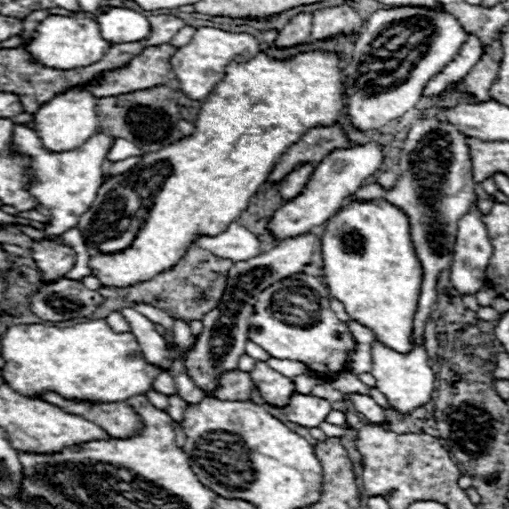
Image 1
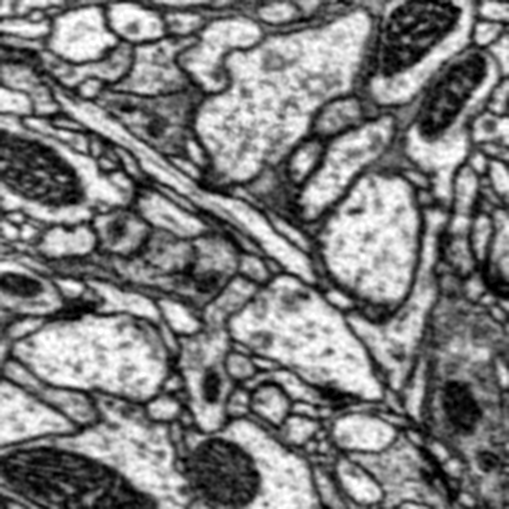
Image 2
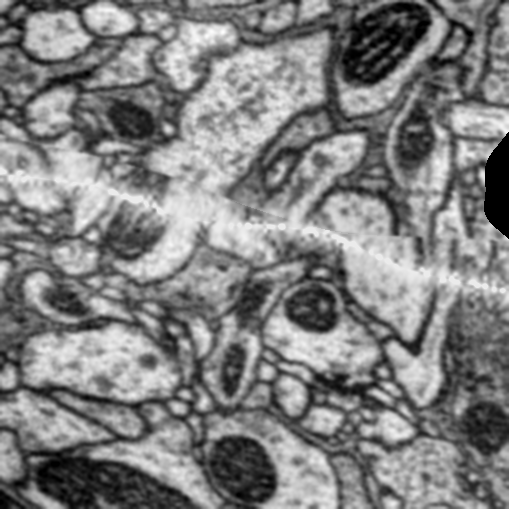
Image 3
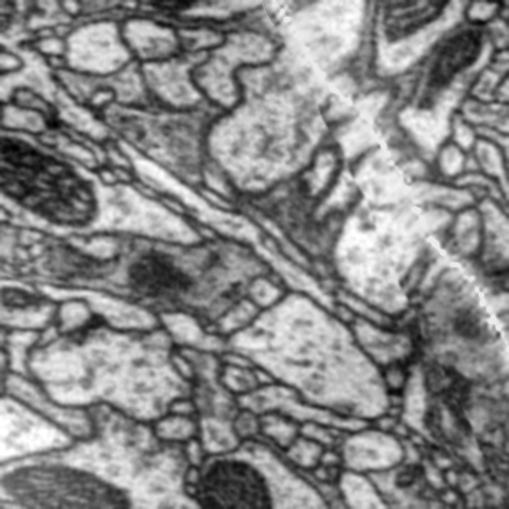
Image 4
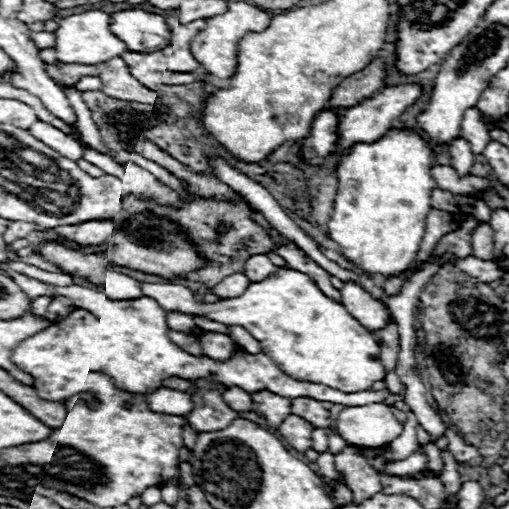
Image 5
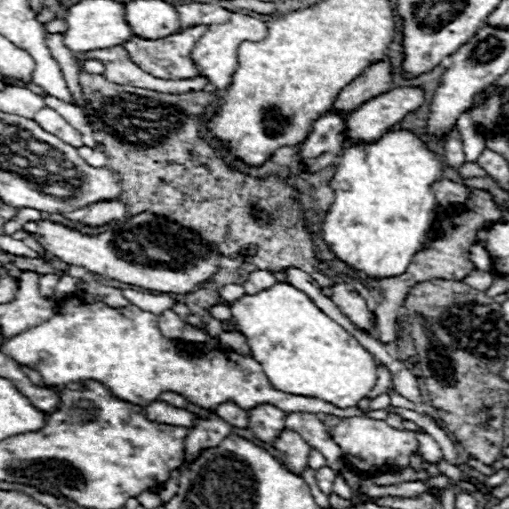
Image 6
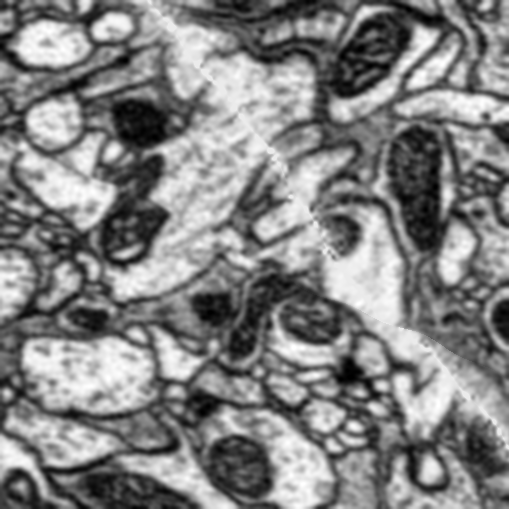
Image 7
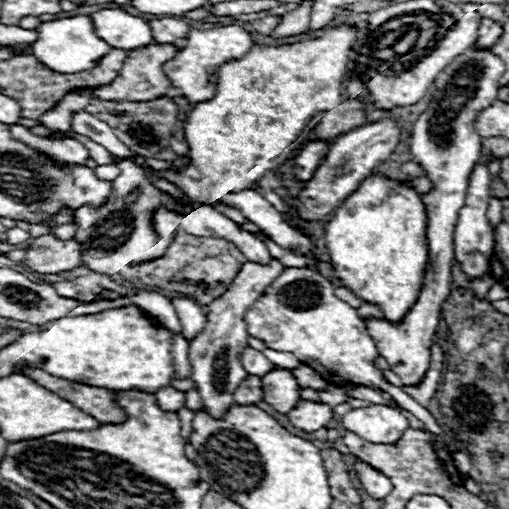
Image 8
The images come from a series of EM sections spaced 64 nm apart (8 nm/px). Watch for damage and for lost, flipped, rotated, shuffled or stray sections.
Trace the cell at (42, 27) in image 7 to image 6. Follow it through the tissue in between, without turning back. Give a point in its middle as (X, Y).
(94, 24)

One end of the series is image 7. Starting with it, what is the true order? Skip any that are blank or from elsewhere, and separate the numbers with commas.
7, 1, 3, 8, 2, 4, 5, 6

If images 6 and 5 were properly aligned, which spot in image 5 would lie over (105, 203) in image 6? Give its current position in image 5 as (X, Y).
(101, 214)

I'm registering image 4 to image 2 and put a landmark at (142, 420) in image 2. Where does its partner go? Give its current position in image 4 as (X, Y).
(152, 437)

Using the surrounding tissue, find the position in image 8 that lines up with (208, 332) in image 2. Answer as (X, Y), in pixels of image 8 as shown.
(217, 325)

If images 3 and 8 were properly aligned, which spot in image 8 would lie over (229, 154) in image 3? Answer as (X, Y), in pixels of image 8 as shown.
(238, 166)

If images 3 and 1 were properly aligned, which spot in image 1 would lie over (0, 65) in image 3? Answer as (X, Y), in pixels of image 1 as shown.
(18, 70)

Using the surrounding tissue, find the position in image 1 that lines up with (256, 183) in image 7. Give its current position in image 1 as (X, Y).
(264, 184)

